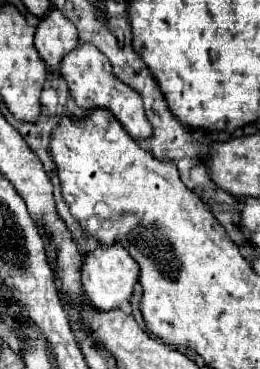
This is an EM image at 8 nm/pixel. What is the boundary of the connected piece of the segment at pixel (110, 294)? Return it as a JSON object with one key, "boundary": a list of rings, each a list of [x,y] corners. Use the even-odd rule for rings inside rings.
{"boundary":[[[121,244],[111,246],[99,246],[93,252],[87,252],[83,256],[81,264],[81,282],[85,288],[85,294],[91,298],[97,310],[113,310],[121,302],[129,300],[133,296],[133,286],[139,280],[139,266],[133,262],[129,252],[121,248]]]}

